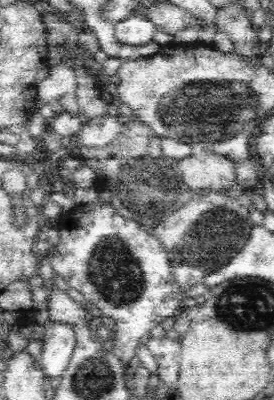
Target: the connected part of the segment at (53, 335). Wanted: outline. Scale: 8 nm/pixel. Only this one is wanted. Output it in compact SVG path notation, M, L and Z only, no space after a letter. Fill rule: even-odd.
M49 322L42 340L40 365L49 379L58 381L65 371L76 346L76 333L72 323Z

